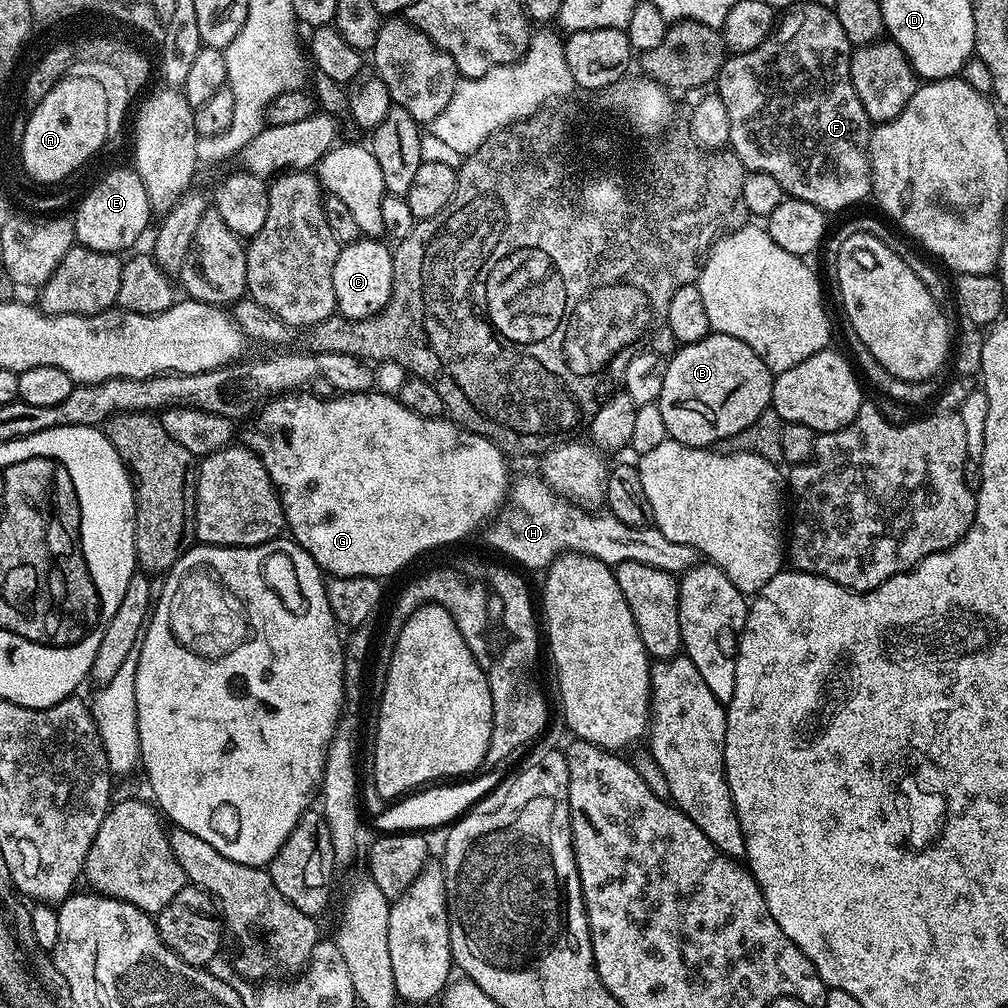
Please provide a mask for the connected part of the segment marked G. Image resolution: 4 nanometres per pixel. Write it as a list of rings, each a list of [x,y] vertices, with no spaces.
[[[369,390],[337,394],[330,400],[323,400],[311,394],[285,394],[265,404],[259,413],[259,420],[260,432],[264,437],[254,444],[254,448],[260,461],[268,468],[270,478],[280,494],[287,531],[291,539],[311,554],[321,570],[332,576],[392,576],[395,572],[402,571],[411,560],[418,559],[423,552],[440,548],[443,544],[456,544],[459,540],[466,539],[475,528],[483,529],[505,507],[510,496],[508,464],[504,461],[507,459],[493,440],[462,428],[448,418],[422,418],[406,410],[406,406],[402,406],[395,395]]]

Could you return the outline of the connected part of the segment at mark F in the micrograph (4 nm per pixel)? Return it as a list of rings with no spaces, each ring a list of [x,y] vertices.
[[[800,4],[789,7],[779,17],[778,23],[772,32],[754,50],[738,52],[729,55],[722,65],[719,75],[714,81],[714,88],[726,102],[726,114],[730,114],[730,138],[728,144],[731,151],[743,162],[748,172],[761,172],[770,174],[778,186],[782,186],[785,197],[793,200],[801,200],[822,209],[825,214],[840,212],[859,200],[869,199],[872,192],[872,161],[870,159],[870,141],[872,139],[873,121],[864,115],[864,107],[859,101],[858,94],[854,90],[854,82],[851,81],[850,66],[852,65],[852,53],[854,46],[846,38],[846,30],[842,30],[842,22],[838,22],[835,11],[824,4]]]

